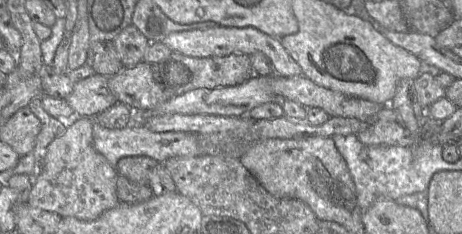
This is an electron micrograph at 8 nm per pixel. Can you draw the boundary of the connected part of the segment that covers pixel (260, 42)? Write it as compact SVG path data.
M216 26L210 29L189 30L172 32L162 41L173 52L178 52L189 57L224 57L231 54L252 55L264 54L273 67L273 74L281 77L292 78L302 75L300 65L290 56L280 43L280 40L271 37L254 27L225 27Z

